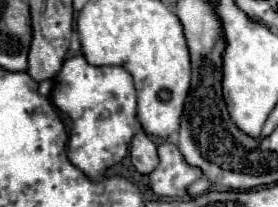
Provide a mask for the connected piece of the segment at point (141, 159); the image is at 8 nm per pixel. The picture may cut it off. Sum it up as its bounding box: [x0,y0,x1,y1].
[131,128,159,174]

